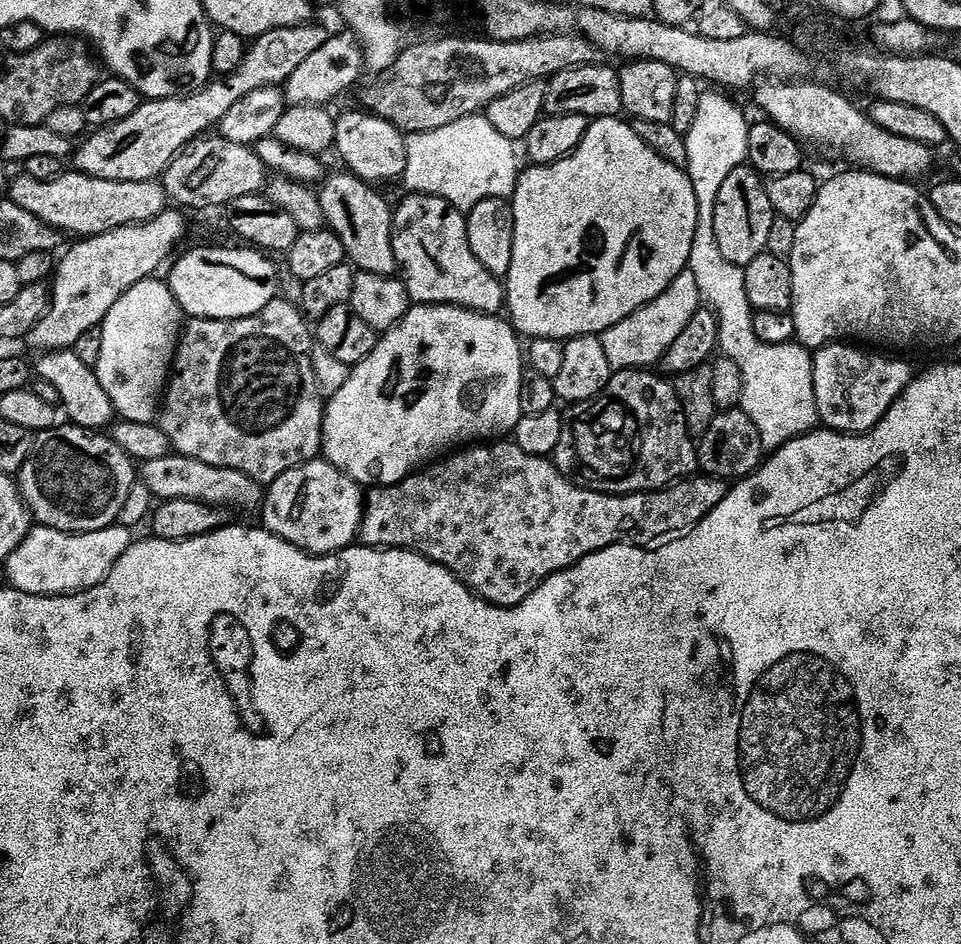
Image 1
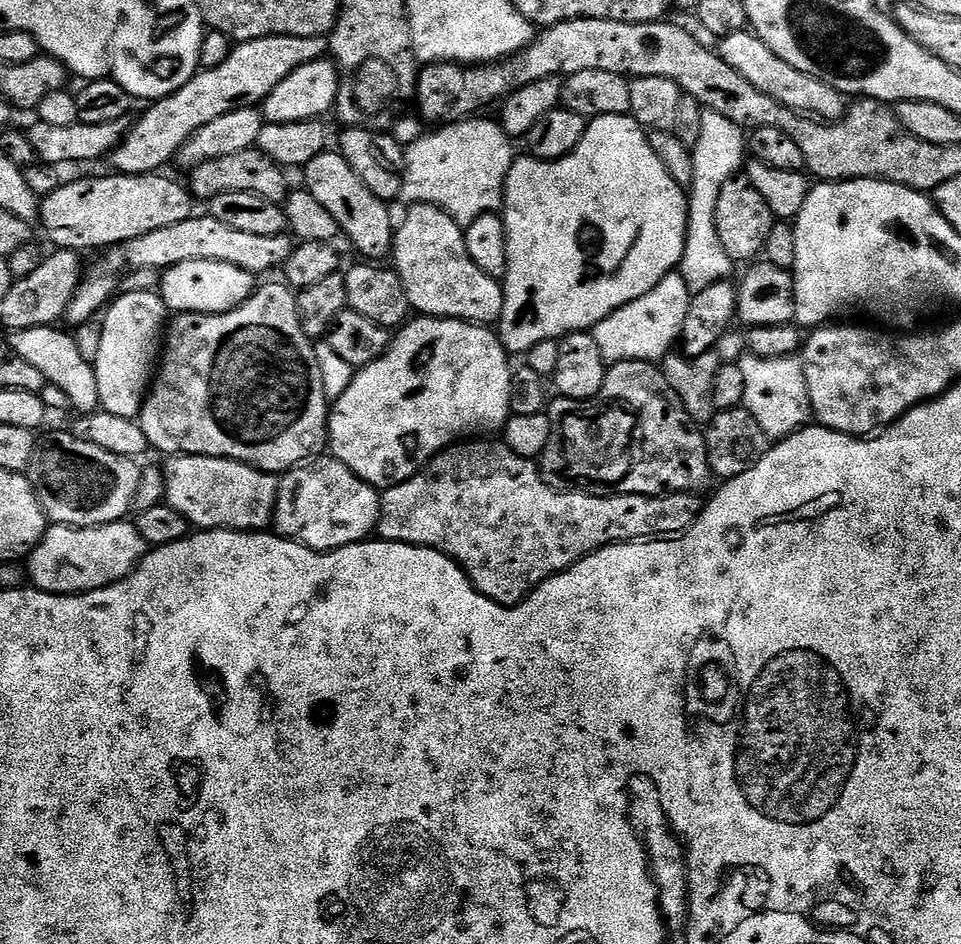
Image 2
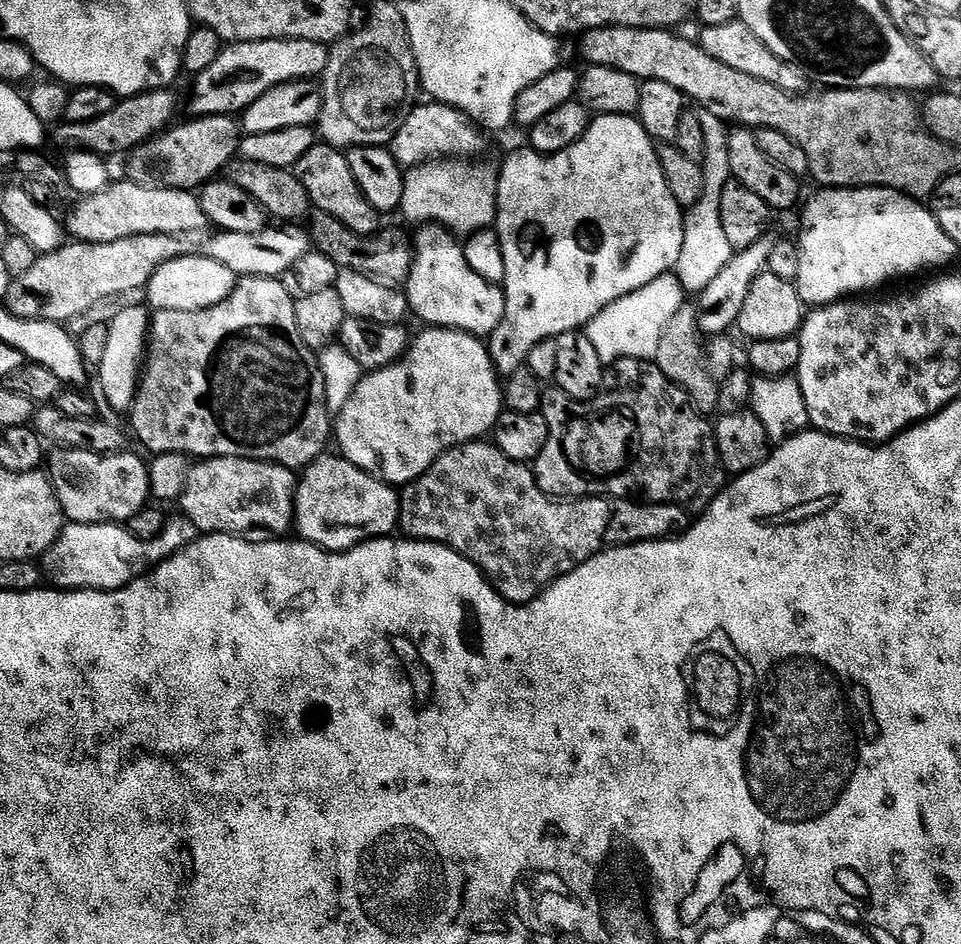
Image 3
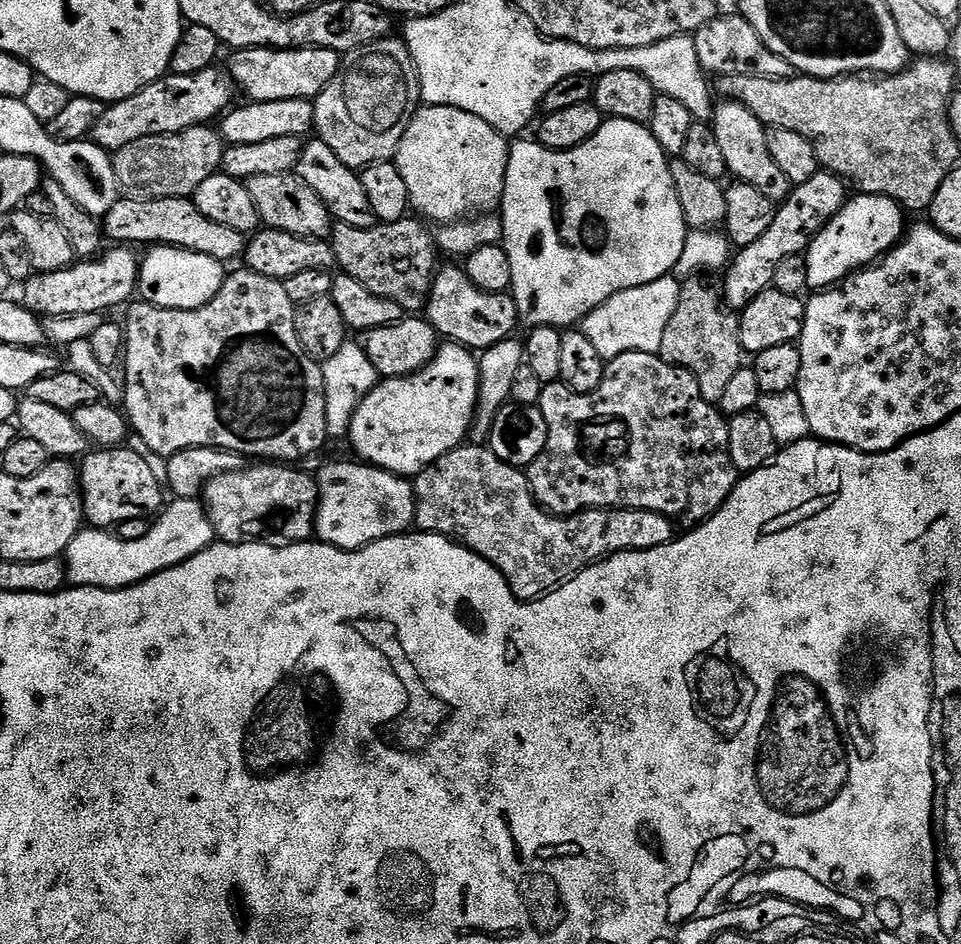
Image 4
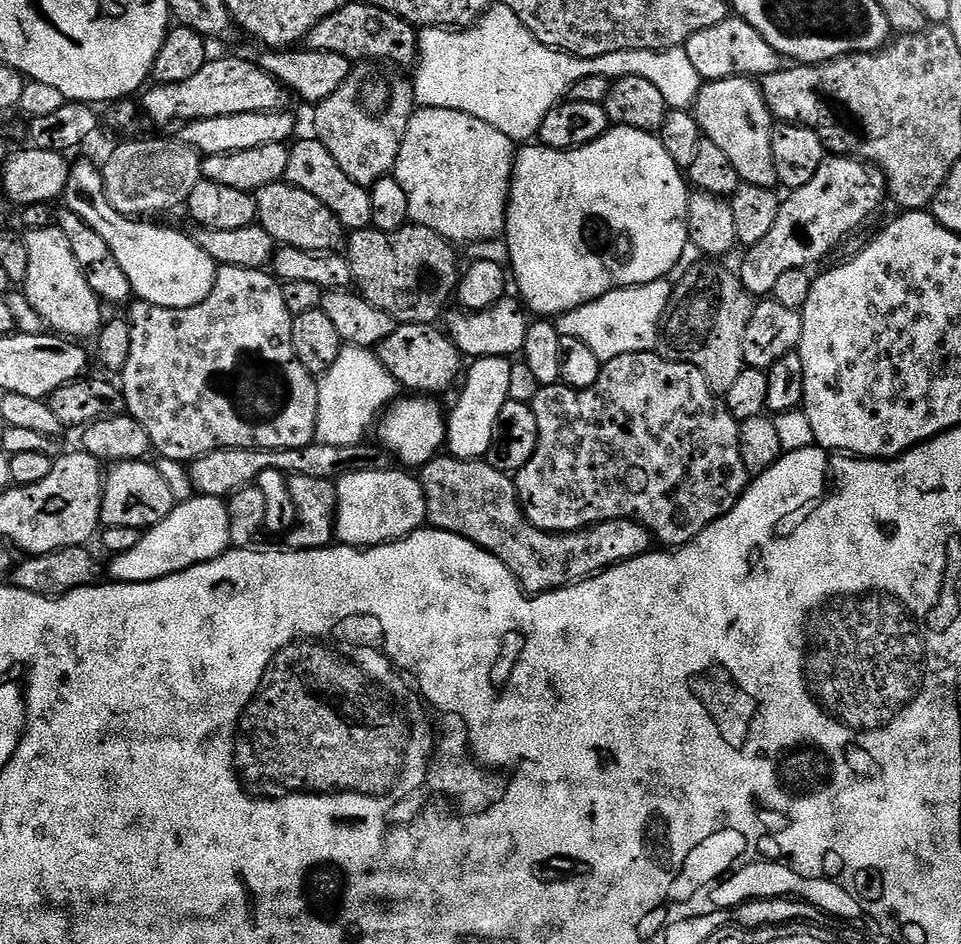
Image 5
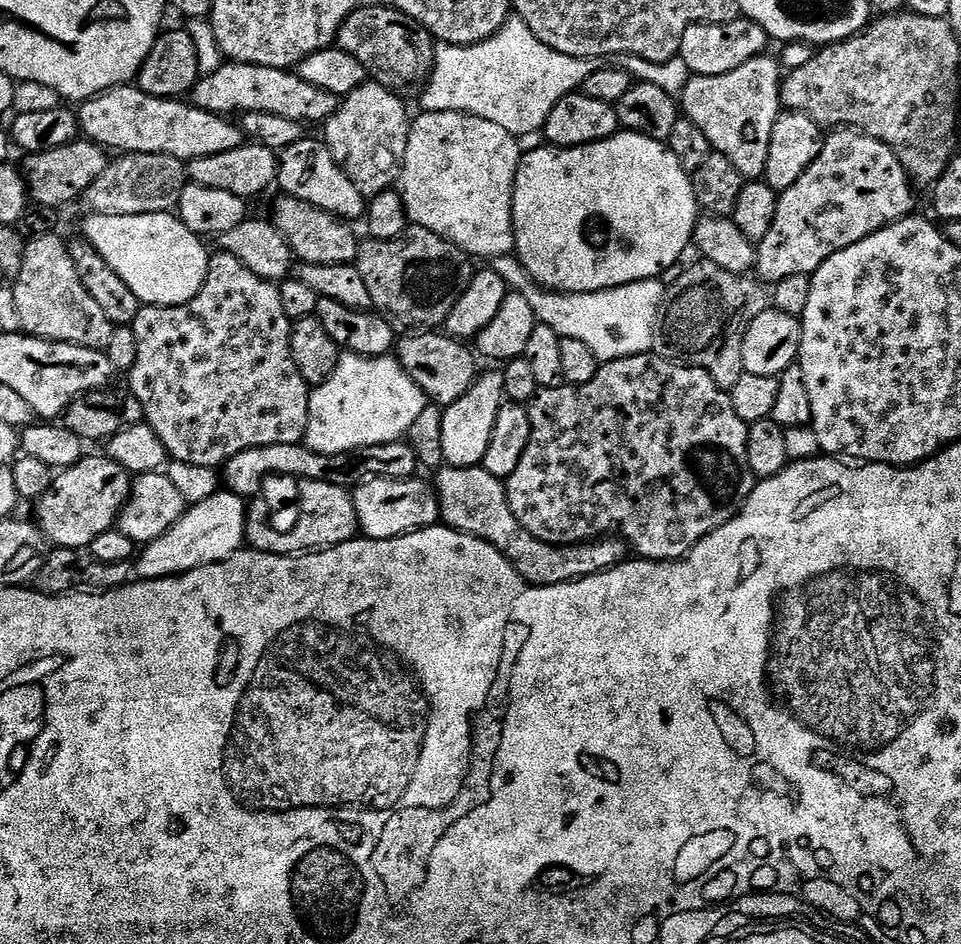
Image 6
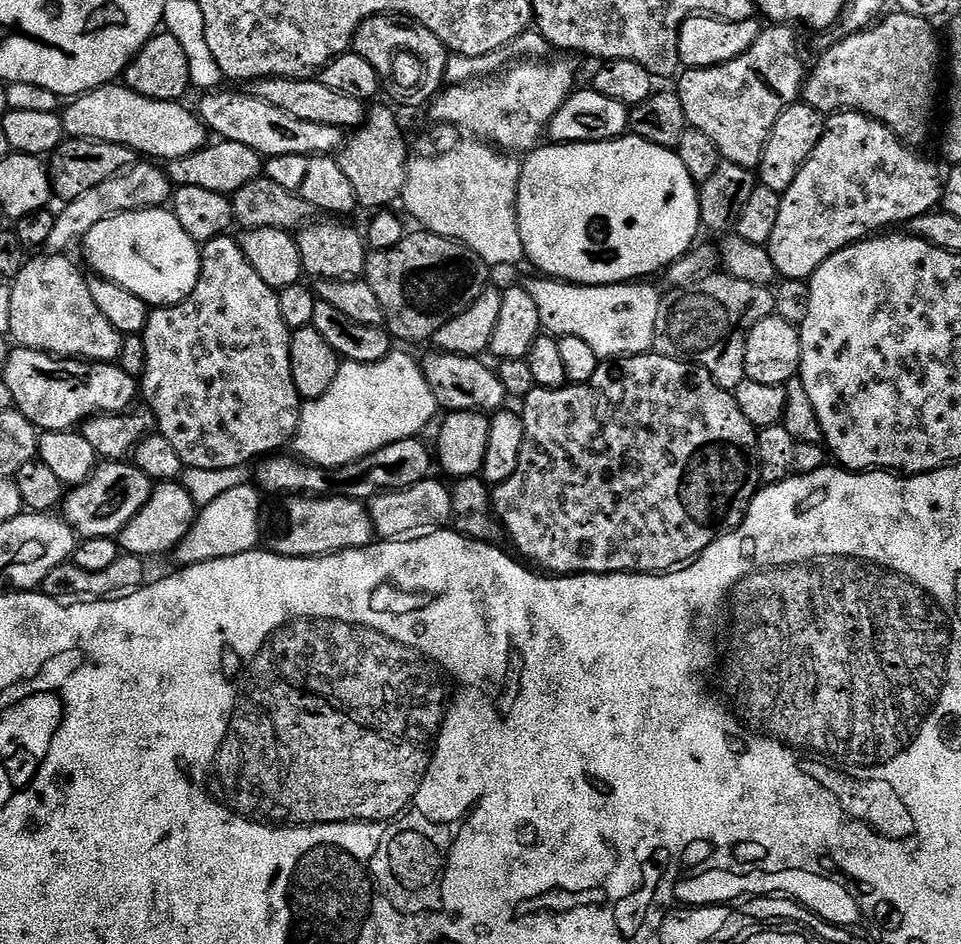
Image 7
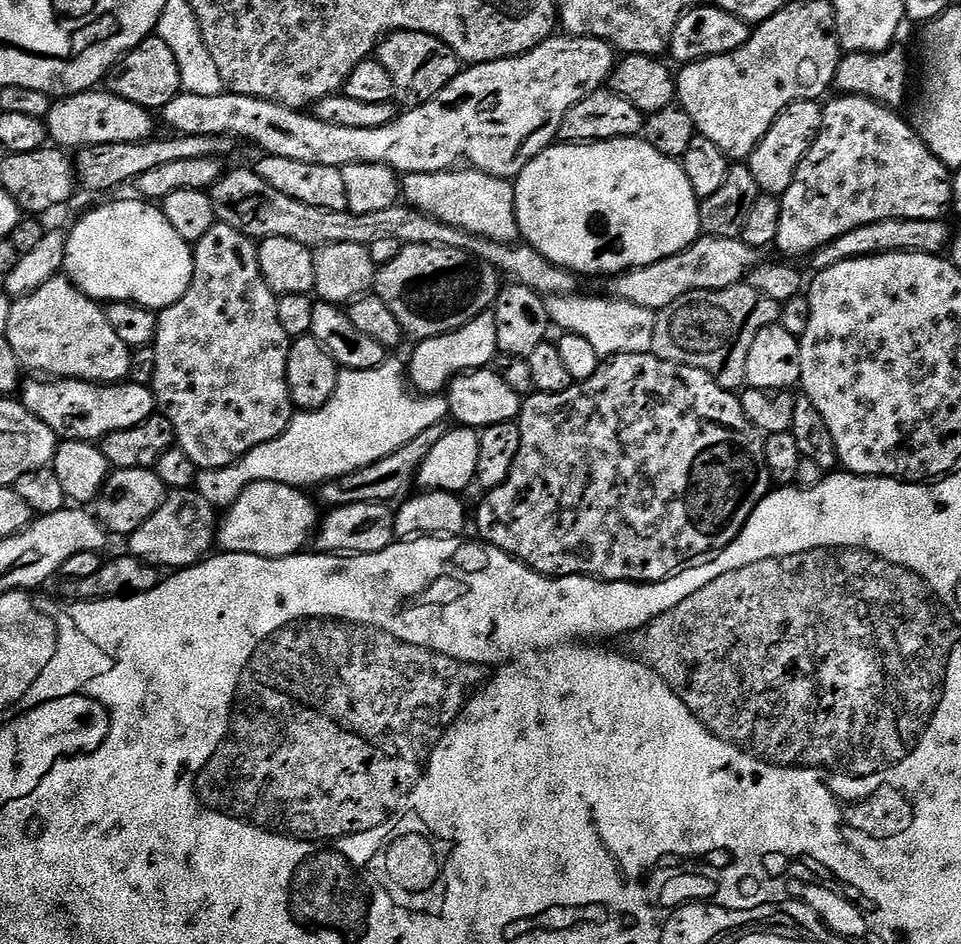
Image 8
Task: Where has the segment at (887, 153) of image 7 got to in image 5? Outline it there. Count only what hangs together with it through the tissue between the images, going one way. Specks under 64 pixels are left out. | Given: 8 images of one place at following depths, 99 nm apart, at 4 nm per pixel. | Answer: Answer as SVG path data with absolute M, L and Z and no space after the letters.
M832 154L825 158L822 166L818 166L818 174L814 174L814 178L806 182L806 186L789 191L787 195L781 199L778 219L775 220L770 234L766 234L762 242L743 253L744 261L738 267L742 286L753 298L771 297L779 276L786 274L786 270L811 269L812 264L826 259L851 232L858 231L879 210L880 203L886 200L886 185L879 168L858 160L855 156Z

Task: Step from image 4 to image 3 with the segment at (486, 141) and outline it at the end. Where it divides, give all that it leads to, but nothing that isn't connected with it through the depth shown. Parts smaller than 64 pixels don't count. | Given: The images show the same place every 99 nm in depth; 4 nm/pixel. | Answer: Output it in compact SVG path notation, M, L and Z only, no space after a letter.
M427 103L415 105L405 115L402 128L392 139L390 151L401 167L416 167L433 159L479 157L478 154L486 146L485 133L479 125L473 123L464 112L448 104Z

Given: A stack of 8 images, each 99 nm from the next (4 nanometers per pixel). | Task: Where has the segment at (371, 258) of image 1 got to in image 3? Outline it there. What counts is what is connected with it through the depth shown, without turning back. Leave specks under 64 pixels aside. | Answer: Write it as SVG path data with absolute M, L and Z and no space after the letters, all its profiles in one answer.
M318 142L310 150L306 150L306 154L302 154L294 171L302 182L313 209L338 218L338 222L342 222L342 226L363 236L373 236L374 233L380 231L382 227L381 213L376 212L374 206L370 206L370 202L366 202L358 182L354 182L354 174L350 174L347 155L341 149Z

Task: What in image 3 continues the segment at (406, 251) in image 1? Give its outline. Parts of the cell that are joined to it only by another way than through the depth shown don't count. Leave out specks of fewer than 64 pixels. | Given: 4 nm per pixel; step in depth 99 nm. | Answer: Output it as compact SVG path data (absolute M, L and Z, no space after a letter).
M425 224L415 229L412 242L412 265L406 291L411 315L417 316L424 326L453 328L459 332L468 332L472 336L487 338L494 330L498 330L506 314L503 287L486 282L486 278L481 278L479 274L474 274L474 270L470 270L470 262L466 262L463 243L441 224Z

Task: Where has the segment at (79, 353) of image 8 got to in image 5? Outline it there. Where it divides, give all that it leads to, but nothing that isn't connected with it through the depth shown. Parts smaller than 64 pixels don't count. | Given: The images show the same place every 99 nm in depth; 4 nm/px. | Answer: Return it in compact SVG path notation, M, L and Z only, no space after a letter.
M58 226L23 233L26 242L26 255L30 257L30 266L26 269L26 278L22 285L24 296L28 299L27 307L37 312L53 333L77 341L91 341L105 323L106 316L100 313L102 302L90 290L84 272L70 251L70 241Z

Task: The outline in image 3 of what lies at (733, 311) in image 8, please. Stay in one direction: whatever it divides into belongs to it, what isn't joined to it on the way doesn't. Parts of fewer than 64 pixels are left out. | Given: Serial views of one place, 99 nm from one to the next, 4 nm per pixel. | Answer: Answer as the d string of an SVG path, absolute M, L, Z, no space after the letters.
M686 306L670 318L670 326L662 334L662 342L658 342L658 354L654 358L662 374L670 378L692 399L699 412L715 413L718 409L718 393L722 391L722 382L731 374L736 352L727 339L727 335L705 336L698 326L697 309Z

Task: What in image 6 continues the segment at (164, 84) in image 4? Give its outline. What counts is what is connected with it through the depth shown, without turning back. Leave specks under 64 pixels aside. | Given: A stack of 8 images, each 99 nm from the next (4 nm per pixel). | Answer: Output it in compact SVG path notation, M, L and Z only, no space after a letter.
M225 62L214 74L201 76L190 93L190 100L197 108L225 118L245 112L278 114L278 118L290 118L290 122L320 126L339 110L341 97L330 94L330 90L310 86L306 78L287 68Z

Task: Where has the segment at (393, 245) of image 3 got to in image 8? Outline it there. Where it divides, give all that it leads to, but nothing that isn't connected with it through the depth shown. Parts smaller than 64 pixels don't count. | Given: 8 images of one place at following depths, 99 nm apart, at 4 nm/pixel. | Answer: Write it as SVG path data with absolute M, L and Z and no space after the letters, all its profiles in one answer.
M405 244L394 262L379 265L374 292L390 306L390 314L398 318L405 337L413 336L413 341L419 342L458 330L478 314L489 311L501 287L496 268L468 252Z

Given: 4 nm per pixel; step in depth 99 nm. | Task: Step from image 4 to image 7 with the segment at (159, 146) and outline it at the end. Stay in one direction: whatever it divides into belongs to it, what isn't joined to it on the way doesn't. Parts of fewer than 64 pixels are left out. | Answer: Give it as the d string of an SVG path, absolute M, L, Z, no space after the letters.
M137 162L118 170L114 178L106 178L102 186L94 186L94 190L86 190L82 198L74 198L63 205L61 212L55 213L54 230L50 233L46 248L52 254L64 254L72 243L83 241L90 230L111 216L121 212L138 212L142 208L163 208L172 199L174 185L167 171L156 162Z

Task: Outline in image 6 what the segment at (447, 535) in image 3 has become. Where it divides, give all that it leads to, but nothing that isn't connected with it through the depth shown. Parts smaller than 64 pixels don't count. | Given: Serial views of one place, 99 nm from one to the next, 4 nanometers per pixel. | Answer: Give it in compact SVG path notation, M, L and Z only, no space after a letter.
M482 466L475 468L441 467L434 479L436 497L440 503L440 518L447 527L464 532L494 546L516 568L527 582L538 588L555 584L570 584L599 572L608 572L629 559L630 549L623 539L609 534L586 544L547 544L521 528L514 510L510 510L505 481L494 478Z

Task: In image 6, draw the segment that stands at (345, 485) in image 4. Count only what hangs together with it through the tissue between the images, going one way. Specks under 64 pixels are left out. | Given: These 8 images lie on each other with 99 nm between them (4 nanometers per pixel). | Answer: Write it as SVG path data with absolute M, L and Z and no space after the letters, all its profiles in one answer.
M420 478L411 480L368 480L352 492L354 510L358 514L360 532L370 540L393 540L407 532L420 532L423 528L434 528L441 523L440 503L436 489L431 483L423 484Z

